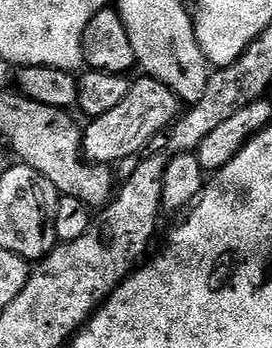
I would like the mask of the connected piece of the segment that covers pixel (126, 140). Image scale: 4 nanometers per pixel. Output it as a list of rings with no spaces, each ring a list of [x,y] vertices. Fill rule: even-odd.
[[[141,76],[129,87],[127,96],[123,96],[111,112],[92,119],[83,130],[81,139],[82,151],[90,162],[98,164],[119,164],[125,158],[137,158],[141,149],[156,134],[164,135],[179,117],[179,99],[167,84],[148,76]]]

